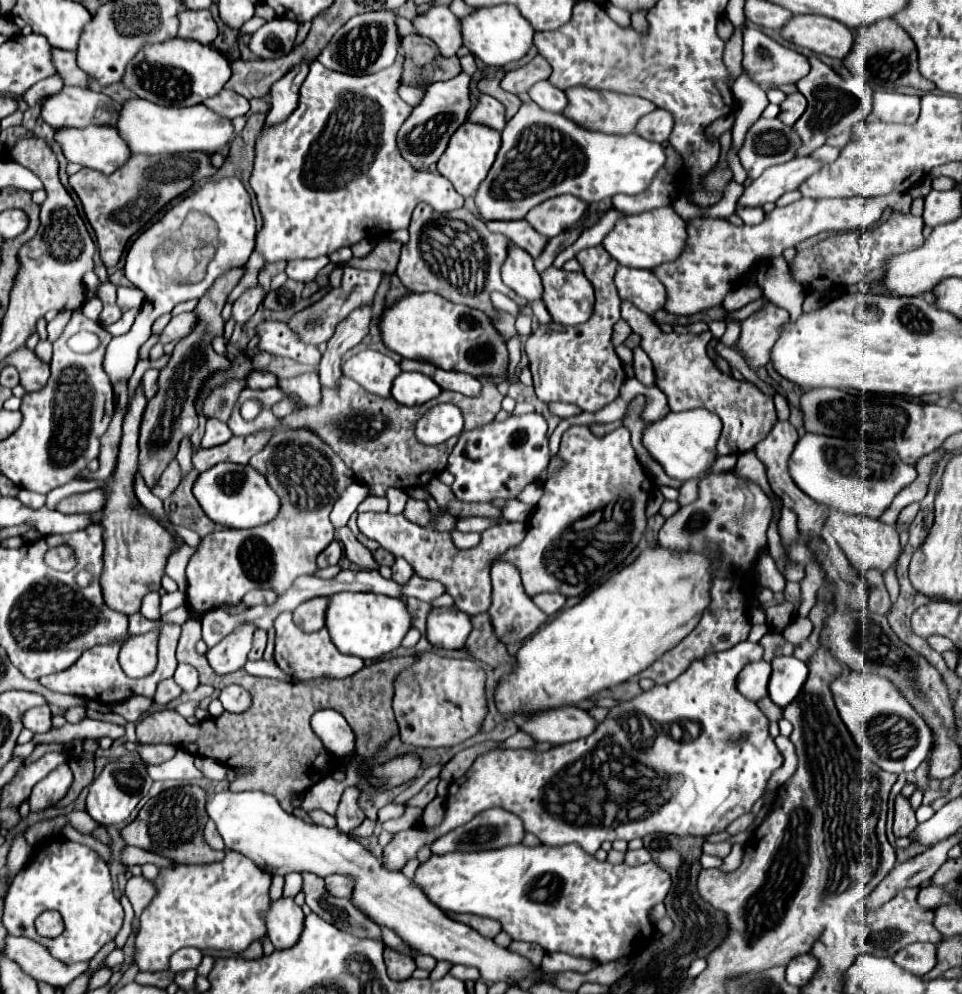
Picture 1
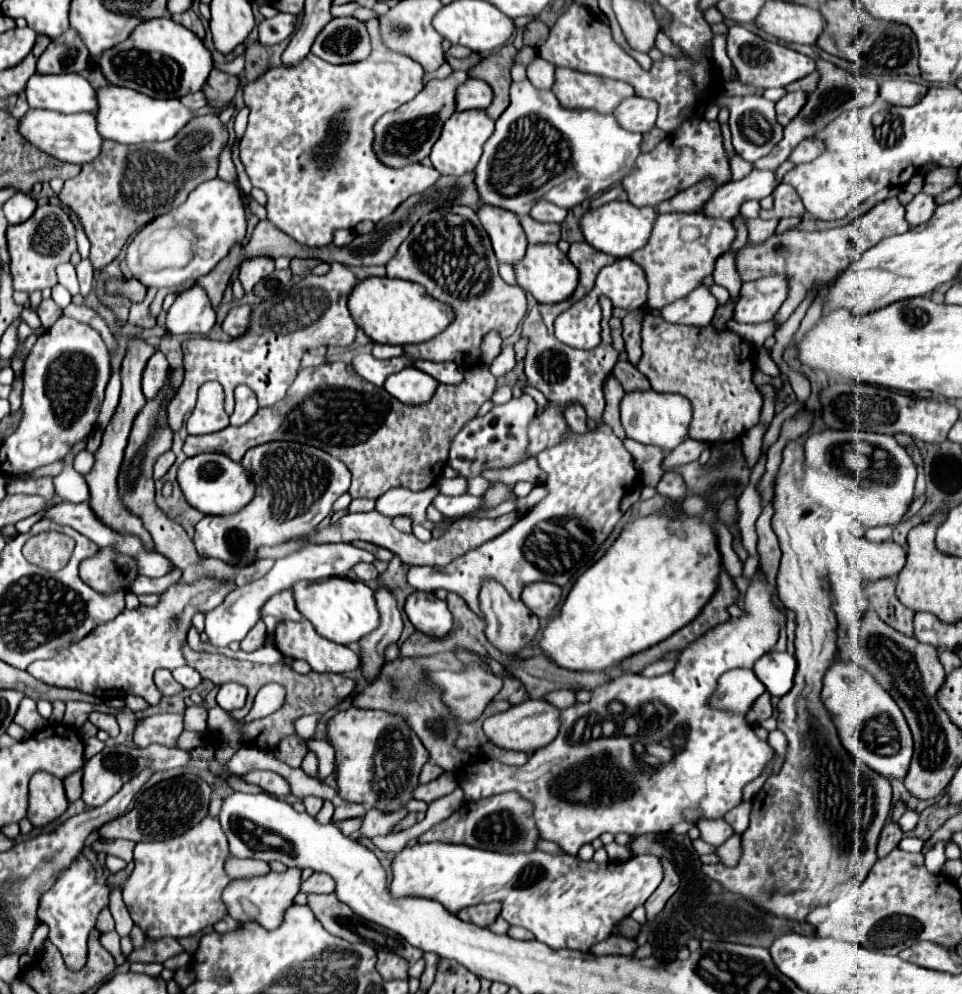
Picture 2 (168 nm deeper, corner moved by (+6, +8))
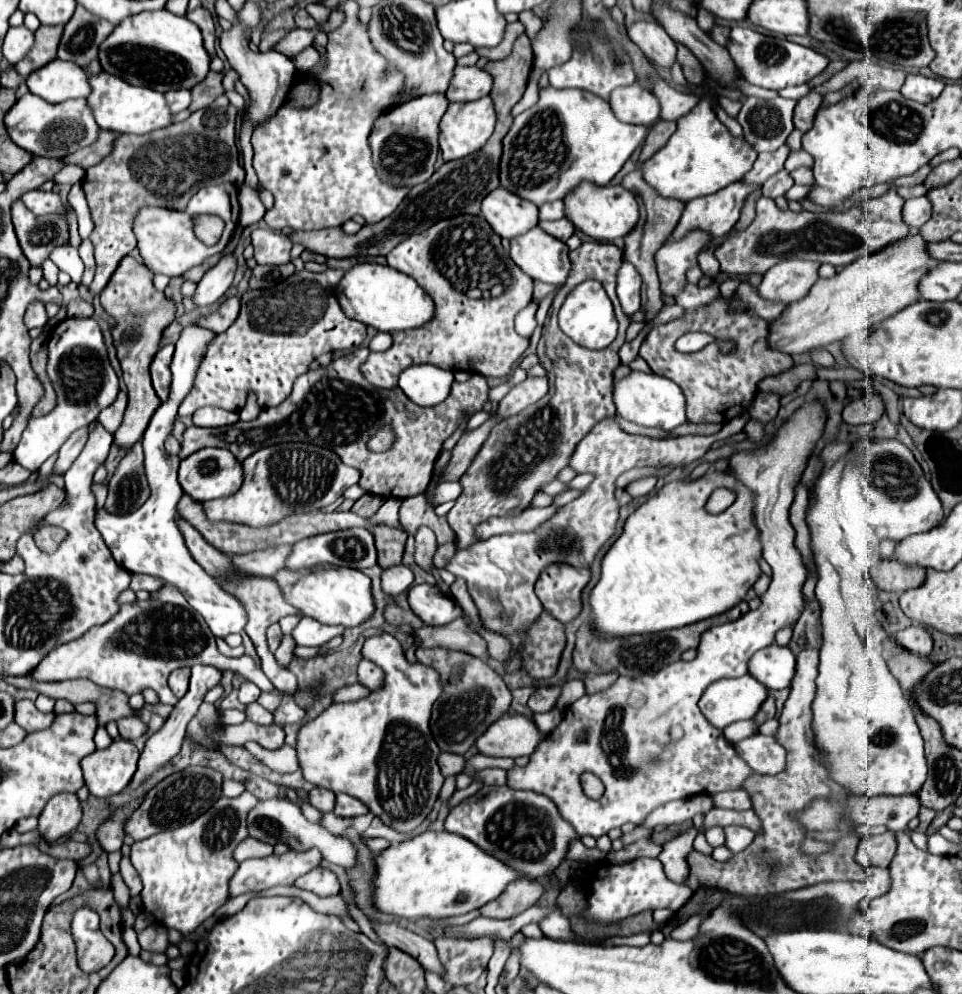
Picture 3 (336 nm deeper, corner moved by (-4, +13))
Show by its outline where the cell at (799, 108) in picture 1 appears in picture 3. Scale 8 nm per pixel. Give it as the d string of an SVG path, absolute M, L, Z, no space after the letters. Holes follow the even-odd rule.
M809 91L805 97L801 97L797 101L797 109L795 109L795 115L793 115L793 123L797 129L801 129L803 133L811 129L813 125L813 119L815 119L815 113L821 105L821 95L815 93L815 91Z

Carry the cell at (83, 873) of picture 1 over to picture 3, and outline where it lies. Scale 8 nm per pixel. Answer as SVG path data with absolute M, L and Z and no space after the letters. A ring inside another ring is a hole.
M79 907L71 919L71 935L77 949L77 963L85 973L103 969L115 949L99 931L99 915L93 907Z

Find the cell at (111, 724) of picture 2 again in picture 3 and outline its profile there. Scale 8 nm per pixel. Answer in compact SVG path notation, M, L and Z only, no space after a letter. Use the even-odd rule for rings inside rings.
M135 715L133 717L121 717L117 721L117 727L119 727L119 735L123 739L129 739L129 741L141 737L147 731L147 725L139 717L135 717Z

